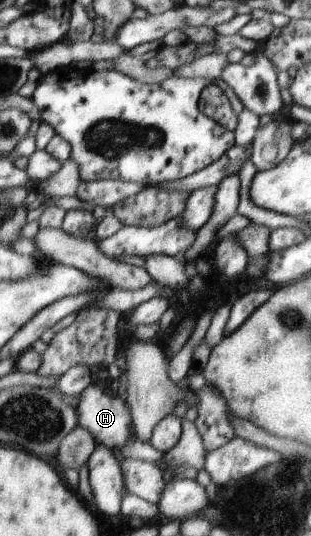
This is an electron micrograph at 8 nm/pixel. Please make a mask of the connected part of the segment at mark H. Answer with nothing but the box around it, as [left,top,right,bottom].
[77,384,133,453]

